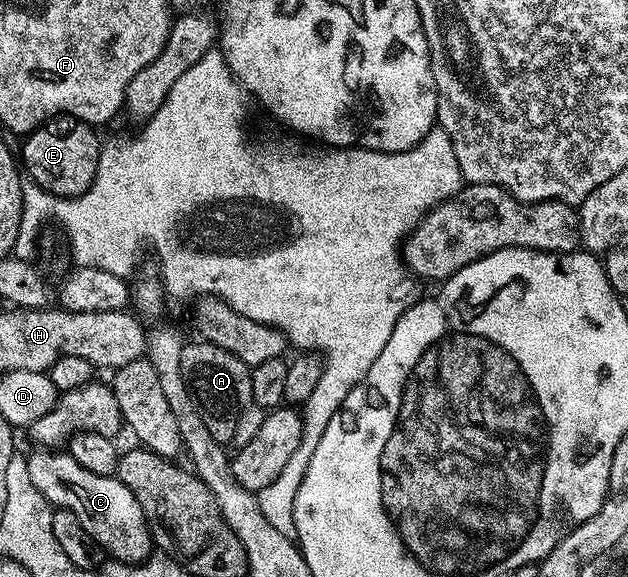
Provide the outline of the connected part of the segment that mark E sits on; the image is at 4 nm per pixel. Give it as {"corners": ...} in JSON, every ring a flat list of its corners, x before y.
{"corners":[[56,117,46,125,31,132,22,140,23,143,23,159,21,155,21,163,31,174,30,182,34,186,43,188,54,197,78,197,84,195,90,189,95,180,95,174,99,168,99,153,101,150,101,142,95,136,96,128,90,123,85,123,81,119,73,119,70,117]]}

